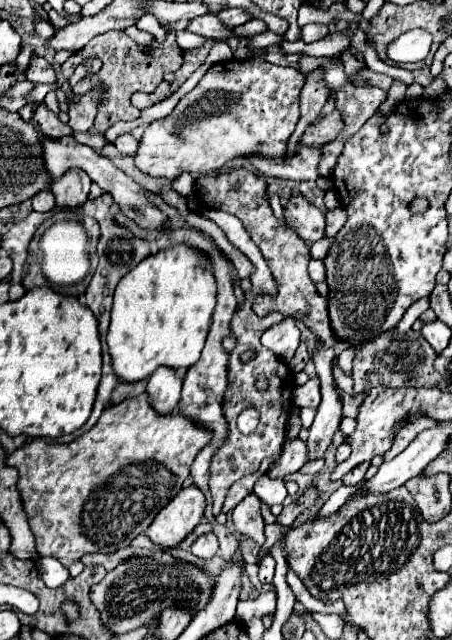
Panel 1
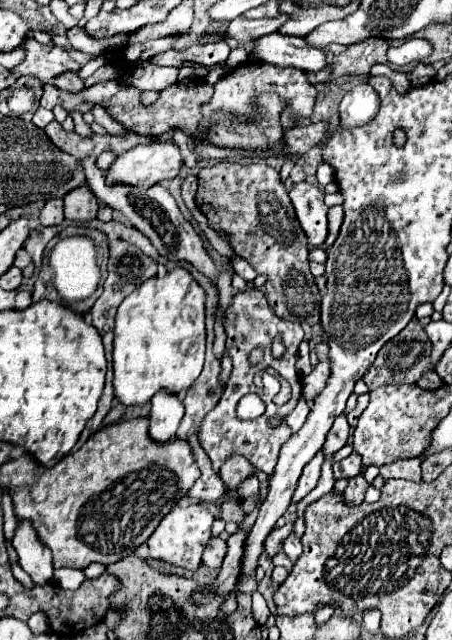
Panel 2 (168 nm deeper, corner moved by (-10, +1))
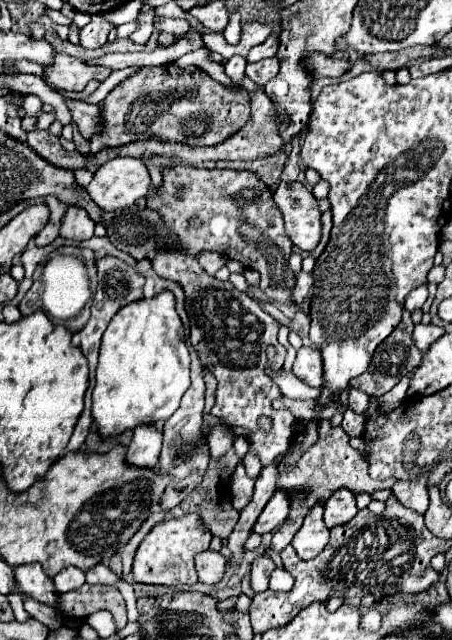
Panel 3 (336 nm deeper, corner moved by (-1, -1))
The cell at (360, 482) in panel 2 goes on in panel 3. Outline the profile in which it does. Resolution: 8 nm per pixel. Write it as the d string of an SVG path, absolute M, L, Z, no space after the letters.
M343 488L343 490L335 492L335 494L327 500L323 520L325 520L327 528L335 528L335 526L347 524L355 514L357 514L355 496L353 496L349 490Z

